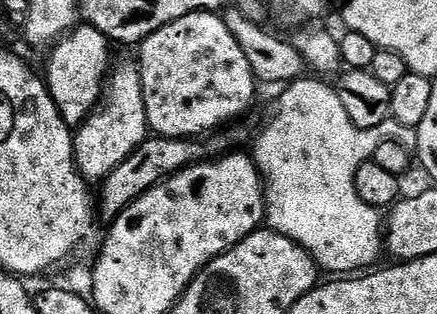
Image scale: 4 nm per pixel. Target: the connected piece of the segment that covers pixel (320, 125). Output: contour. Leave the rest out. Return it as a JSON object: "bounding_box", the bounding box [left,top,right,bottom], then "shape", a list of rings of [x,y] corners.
{"bounding_box":[253,77,418,277],"shape":[[[304,77],[282,88],[283,96],[275,107],[275,116],[255,139],[253,158],[265,180],[266,226],[279,235],[288,235],[294,243],[304,247],[313,257],[316,267],[324,272],[332,271],[335,277],[347,277],[374,268],[379,254],[382,256],[385,251],[384,216],[380,208],[366,204],[358,195],[356,171],[364,162],[372,160],[377,148],[388,141],[402,143],[407,150],[415,150],[418,130],[392,119],[375,127],[355,127],[349,113],[345,113],[345,105],[341,105],[338,90],[327,83],[330,82],[319,77]]]}

